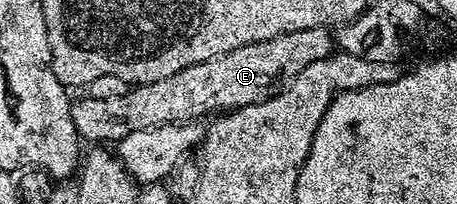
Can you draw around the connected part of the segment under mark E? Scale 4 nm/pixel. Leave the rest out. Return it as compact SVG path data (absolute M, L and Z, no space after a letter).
M329 28L298 29L294 33L285 33L270 41L242 45L242 49L222 53L222 57L214 57L210 61L195 63L182 69L182 73L174 73L174 77L133 86L126 93L122 93L122 97L109 97L106 101L102 101L102 97L81 97L81 99L76 97L72 99L72 116L76 132L80 134L81 140L88 142L89 139L89 144L92 145L112 142L115 144L138 129L174 125L175 123L191 123L203 120L203 115L208 115L211 111L226 113L231 109L261 103L274 97L281 87L287 85L294 77L298 77L298 73L302 73L302 69L306 69L306 65L314 65L314 61L322 61L327 55L333 54L333 51L334 35Z

